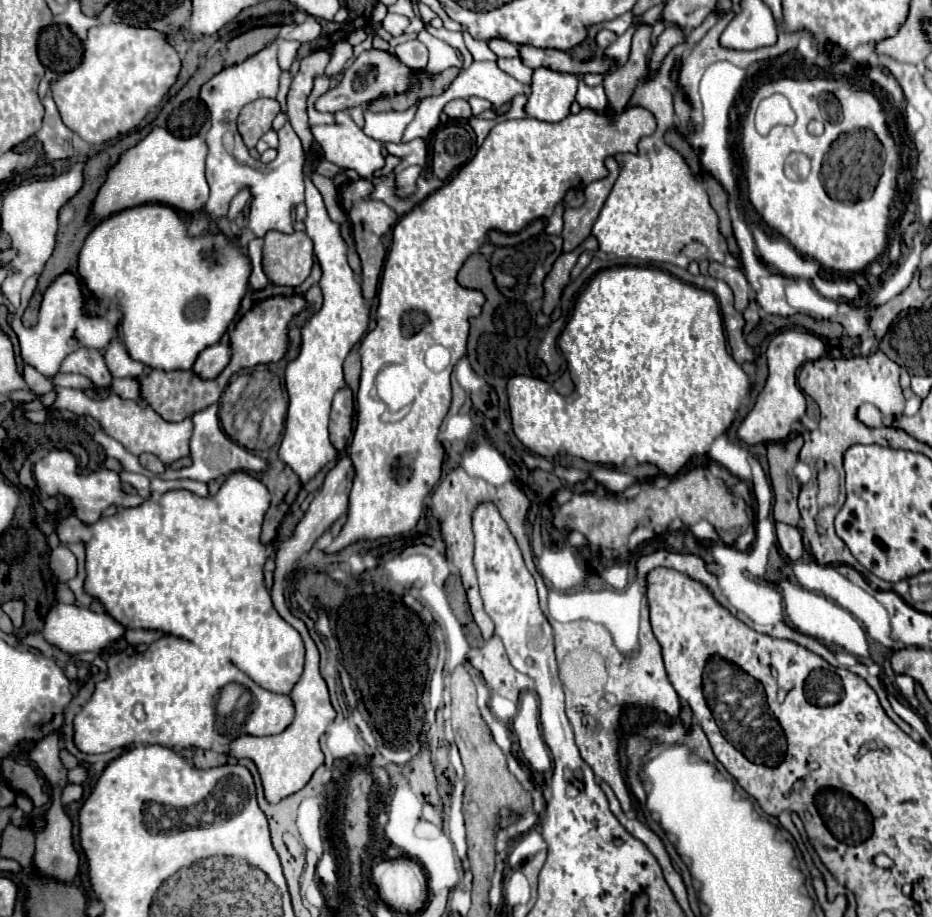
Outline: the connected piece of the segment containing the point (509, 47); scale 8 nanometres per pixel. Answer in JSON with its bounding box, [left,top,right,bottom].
[486,38,518,56]

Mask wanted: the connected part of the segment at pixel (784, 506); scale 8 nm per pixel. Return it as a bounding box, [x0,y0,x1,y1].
[768,434,802,526]

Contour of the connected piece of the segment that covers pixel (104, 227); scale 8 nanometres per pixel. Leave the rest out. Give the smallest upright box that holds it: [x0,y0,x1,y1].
[78,204,252,370]

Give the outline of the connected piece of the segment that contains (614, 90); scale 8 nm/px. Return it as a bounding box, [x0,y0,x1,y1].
[604,24,652,112]

